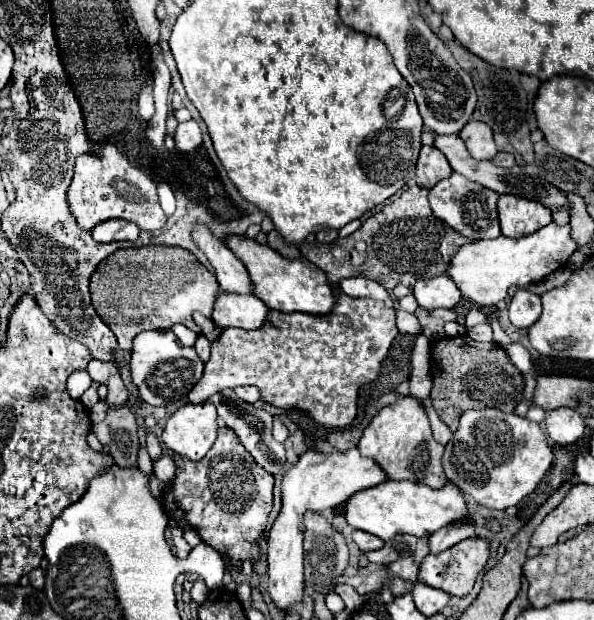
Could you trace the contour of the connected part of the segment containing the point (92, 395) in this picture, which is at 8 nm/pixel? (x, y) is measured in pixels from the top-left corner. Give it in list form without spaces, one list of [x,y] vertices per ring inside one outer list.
[[[92,382],[92,386],[82,394],[82,398],[80,398],[80,402],[84,404],[84,406],[94,406],[96,402],[102,402],[102,398],[98,396],[98,382]]]

